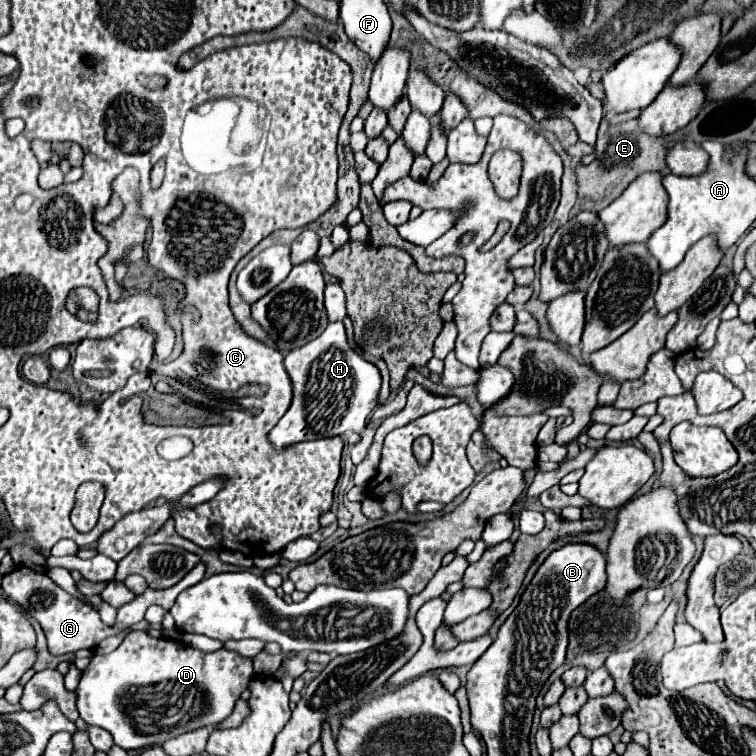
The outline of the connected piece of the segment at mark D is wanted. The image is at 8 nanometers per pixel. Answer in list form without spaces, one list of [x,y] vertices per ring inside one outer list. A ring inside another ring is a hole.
[[[133,631],[123,639],[123,643],[113,653],[95,655],[89,667],[81,673],[81,681],[75,691],[77,711],[87,725],[103,727],[105,731],[109,731],[115,737],[115,745],[127,751],[143,749],[143,747],[165,743],[167,739],[173,739],[191,729],[199,729],[203,725],[215,727],[217,723],[221,723],[231,715],[235,701],[247,689],[251,677],[253,677],[251,659],[235,651],[219,649],[213,653],[203,653],[185,643],[177,643],[163,637],[155,639],[149,637],[145,631]],[[151,705],[173,705],[173,707],[159,709]],[[173,713],[177,713],[175,715],[177,721],[169,719],[173,717]]]

